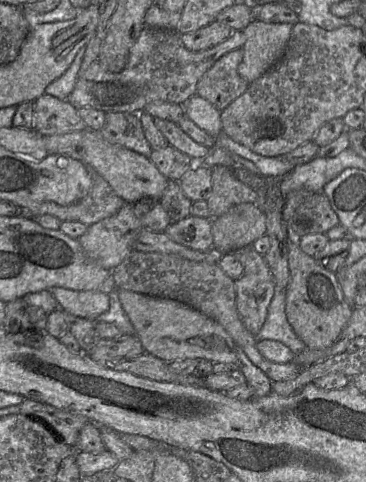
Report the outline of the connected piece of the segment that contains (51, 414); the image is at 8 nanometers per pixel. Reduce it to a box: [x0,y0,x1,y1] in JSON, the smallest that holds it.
[19,399,92,447]

